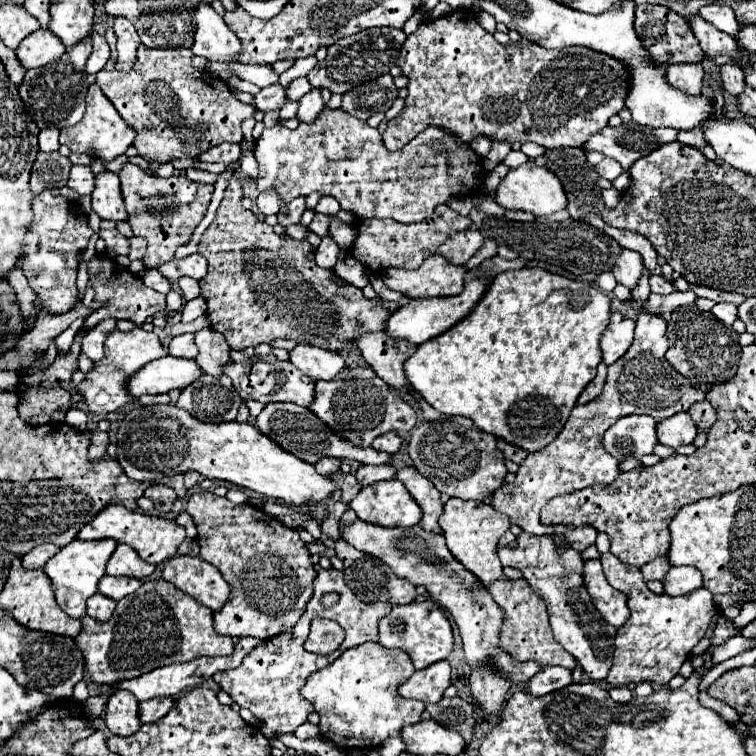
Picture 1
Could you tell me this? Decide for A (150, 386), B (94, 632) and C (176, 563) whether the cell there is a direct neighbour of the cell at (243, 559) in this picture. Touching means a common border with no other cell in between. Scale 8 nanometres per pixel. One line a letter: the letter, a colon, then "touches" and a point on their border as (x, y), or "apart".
A: apart
B: touches (216, 631)
C: touches (222, 577)

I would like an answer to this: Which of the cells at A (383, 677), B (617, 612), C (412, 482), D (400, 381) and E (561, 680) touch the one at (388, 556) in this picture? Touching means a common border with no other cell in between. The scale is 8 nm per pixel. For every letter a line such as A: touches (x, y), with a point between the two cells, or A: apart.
A: apart
B: apart
C: touches (429, 531)
D: apart
E: touches (532, 676)

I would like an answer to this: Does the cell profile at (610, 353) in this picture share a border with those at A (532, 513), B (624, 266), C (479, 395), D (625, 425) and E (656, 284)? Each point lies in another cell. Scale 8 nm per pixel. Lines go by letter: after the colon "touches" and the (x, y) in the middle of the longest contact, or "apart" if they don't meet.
A: touches (628, 348)
B: apart
C: touches (599, 339)
D: apart
E: apart

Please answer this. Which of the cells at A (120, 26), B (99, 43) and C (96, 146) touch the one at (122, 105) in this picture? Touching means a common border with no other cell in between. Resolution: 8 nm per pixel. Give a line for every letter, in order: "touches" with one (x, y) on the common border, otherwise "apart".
A: touches (117, 54)
B: touches (109, 54)
C: touches (117, 111)

